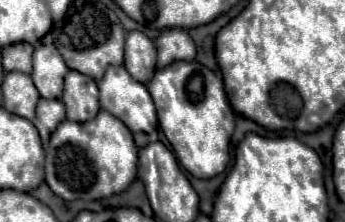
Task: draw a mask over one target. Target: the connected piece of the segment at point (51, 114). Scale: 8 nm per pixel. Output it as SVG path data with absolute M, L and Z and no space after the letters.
M40 99L36 107L36 117L50 129L54 131L58 123L66 119L64 115L64 103L60 99Z

